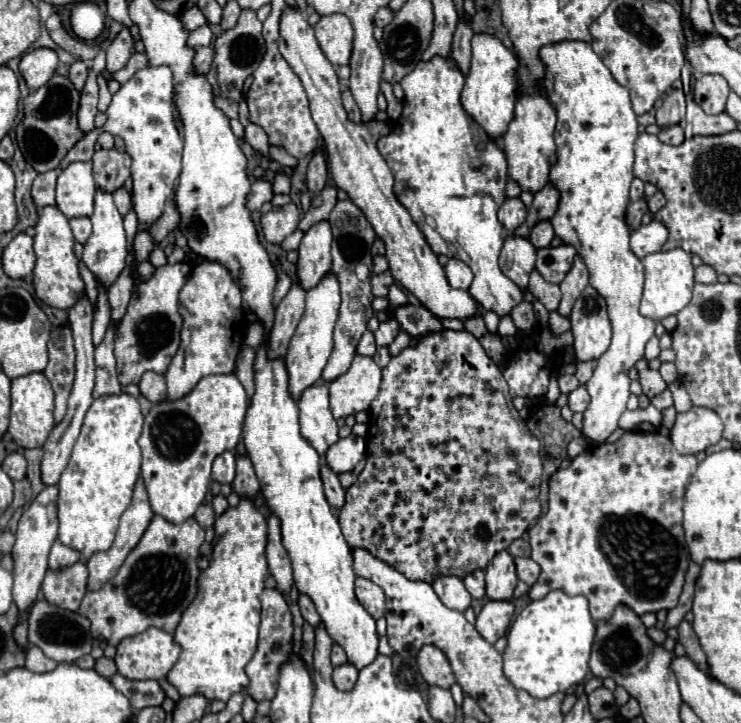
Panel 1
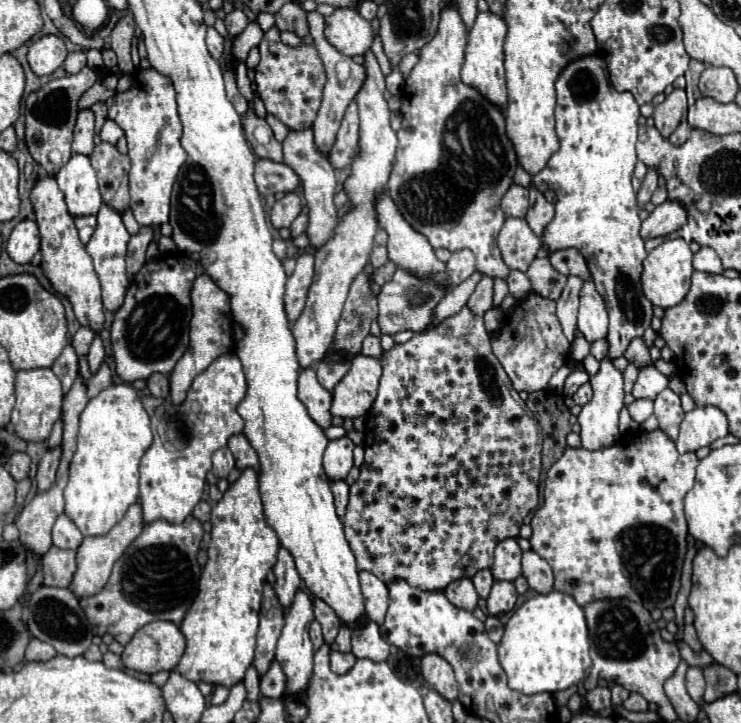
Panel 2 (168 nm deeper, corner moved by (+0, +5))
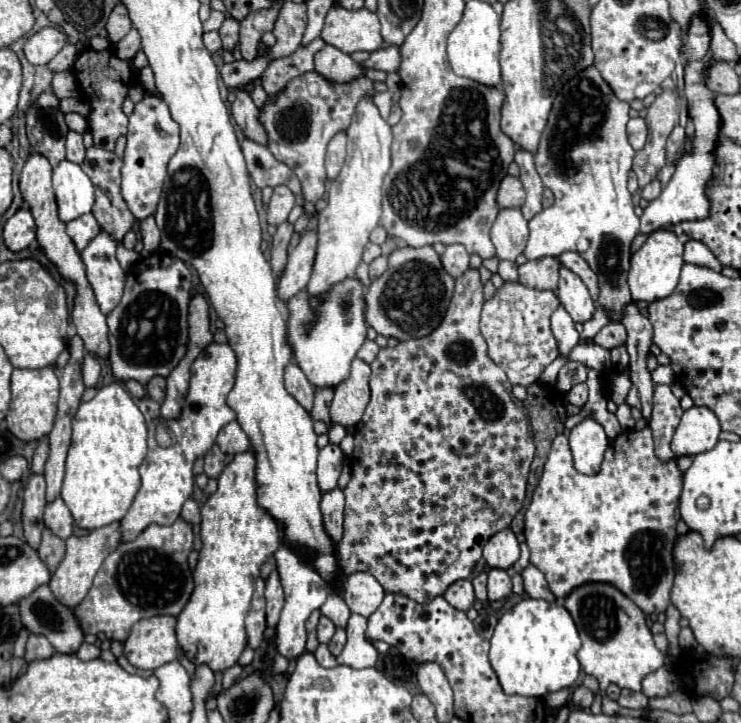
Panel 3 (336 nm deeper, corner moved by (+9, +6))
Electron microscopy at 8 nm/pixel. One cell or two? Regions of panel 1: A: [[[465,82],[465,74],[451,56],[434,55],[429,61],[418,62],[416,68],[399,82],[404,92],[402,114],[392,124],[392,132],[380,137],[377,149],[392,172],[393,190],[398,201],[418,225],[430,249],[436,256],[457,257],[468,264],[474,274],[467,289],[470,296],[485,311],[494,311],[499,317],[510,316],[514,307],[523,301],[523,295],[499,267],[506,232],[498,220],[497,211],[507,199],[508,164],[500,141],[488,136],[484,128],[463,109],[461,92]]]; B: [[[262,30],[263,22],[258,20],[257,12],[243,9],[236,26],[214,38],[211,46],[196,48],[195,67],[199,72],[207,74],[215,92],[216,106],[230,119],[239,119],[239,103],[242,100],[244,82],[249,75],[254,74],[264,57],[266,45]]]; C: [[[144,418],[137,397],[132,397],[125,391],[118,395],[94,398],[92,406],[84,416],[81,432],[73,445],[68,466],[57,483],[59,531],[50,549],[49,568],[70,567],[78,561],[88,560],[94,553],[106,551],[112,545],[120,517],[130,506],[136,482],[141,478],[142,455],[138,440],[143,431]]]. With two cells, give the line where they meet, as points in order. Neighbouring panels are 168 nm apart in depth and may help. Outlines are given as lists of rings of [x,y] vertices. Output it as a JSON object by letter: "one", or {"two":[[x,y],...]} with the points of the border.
{"A":"one","B":{"two":[[212,45],[213,59],[207,74]]},"C":{"two":[[57,537],[62,543],[74,547],[83,559]]}}

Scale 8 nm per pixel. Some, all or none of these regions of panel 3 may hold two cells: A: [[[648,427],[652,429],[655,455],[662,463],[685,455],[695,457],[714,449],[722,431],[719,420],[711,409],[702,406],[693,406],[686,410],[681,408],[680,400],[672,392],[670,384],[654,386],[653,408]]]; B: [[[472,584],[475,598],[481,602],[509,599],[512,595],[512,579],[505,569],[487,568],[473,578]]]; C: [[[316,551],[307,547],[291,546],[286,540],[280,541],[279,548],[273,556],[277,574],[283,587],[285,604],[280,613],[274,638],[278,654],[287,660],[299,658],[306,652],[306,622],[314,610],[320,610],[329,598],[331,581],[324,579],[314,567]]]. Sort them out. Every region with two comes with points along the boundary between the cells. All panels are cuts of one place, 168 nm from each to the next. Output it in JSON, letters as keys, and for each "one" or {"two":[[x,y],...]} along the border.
{"A":{"two":[[684,410],[670,441],[670,449],[677,457]]},"B":{"two":[[487,570],[486,589],[488,602]]},"C":"one"}

